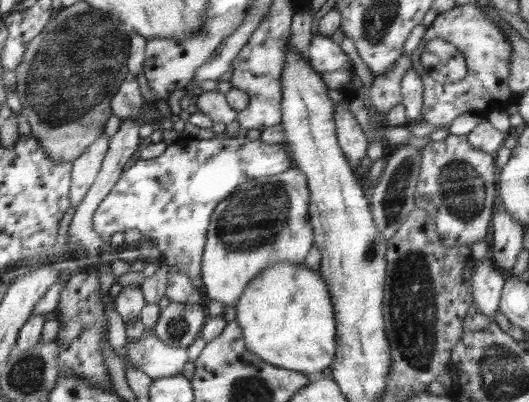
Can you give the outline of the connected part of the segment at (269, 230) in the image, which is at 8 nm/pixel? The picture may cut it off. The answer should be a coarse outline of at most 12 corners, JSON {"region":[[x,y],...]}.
{"region":[[306,176],[249,178],[212,213],[205,298],[235,306],[314,244]]}

